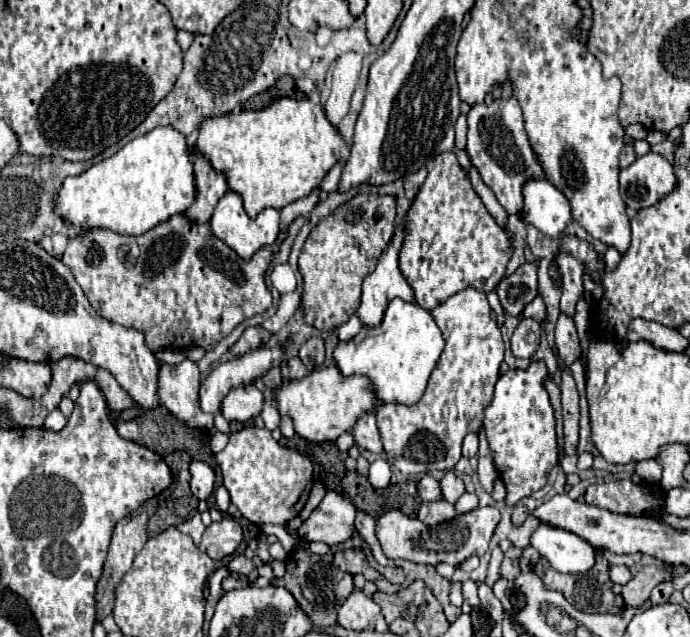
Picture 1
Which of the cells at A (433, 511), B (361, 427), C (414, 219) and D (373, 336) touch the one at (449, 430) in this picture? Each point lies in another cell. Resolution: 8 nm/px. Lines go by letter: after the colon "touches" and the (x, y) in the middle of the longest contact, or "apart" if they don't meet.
A: apart
B: touches (378, 430)
C: touches (458, 293)
D: touches (433, 368)

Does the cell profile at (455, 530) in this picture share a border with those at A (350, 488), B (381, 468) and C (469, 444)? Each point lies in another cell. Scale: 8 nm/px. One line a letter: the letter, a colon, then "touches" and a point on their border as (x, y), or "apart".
A: touches (399, 511)
B: apart
C: apart

